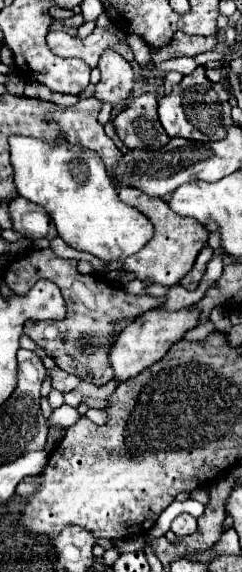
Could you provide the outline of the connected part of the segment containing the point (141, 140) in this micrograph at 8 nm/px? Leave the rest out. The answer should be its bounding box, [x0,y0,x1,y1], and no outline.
[114,92,170,148]

